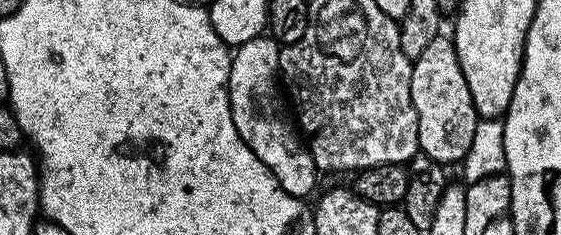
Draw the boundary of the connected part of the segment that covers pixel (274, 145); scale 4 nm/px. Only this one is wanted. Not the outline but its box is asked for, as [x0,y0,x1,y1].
[230,36,320,200]

